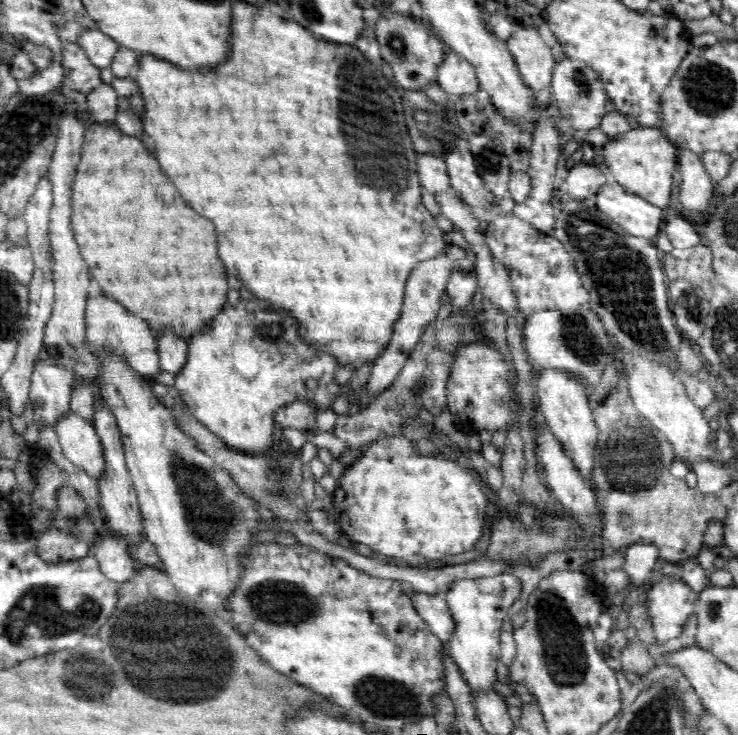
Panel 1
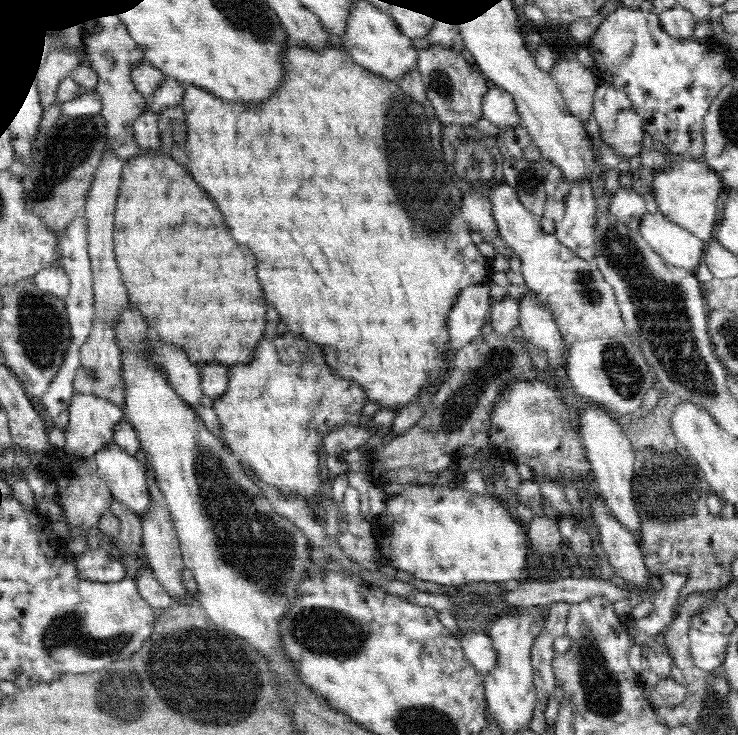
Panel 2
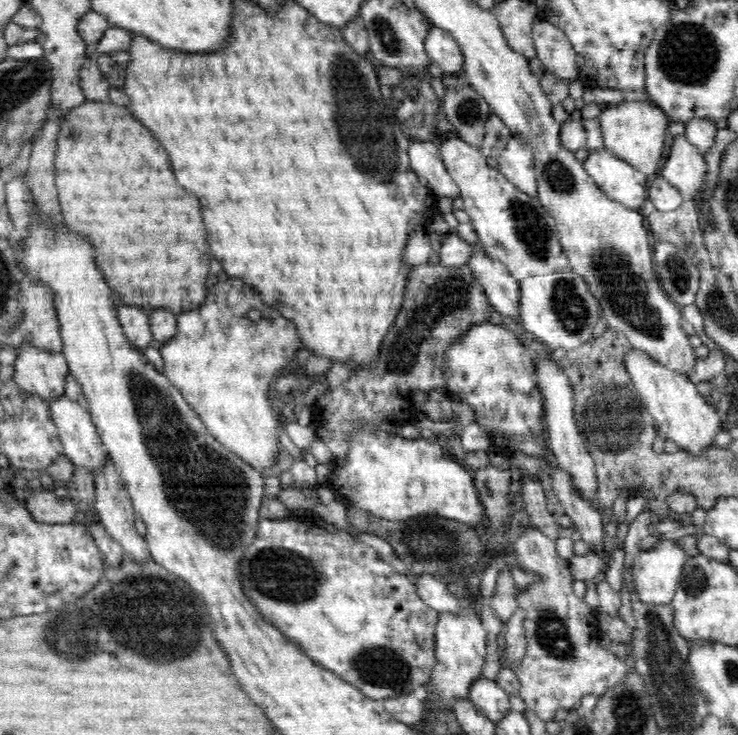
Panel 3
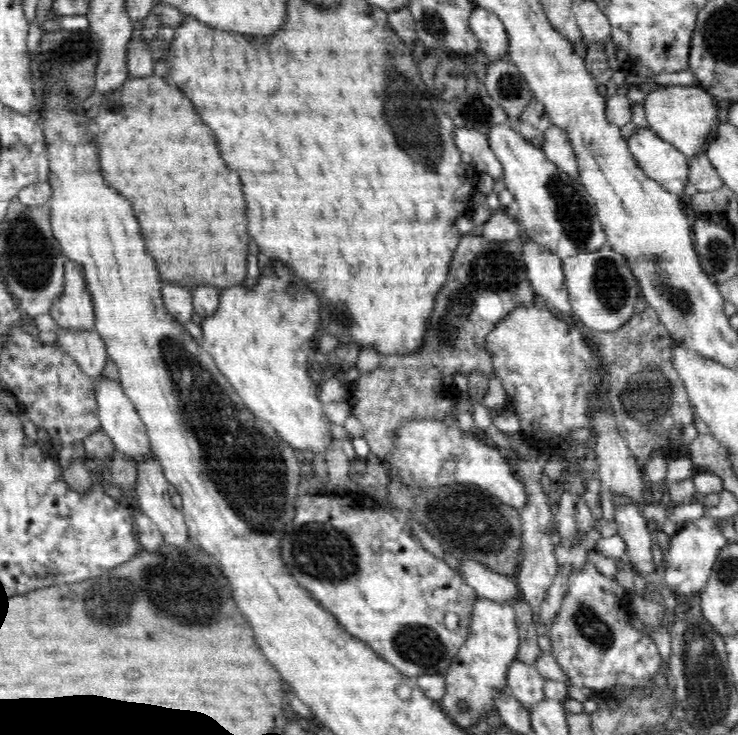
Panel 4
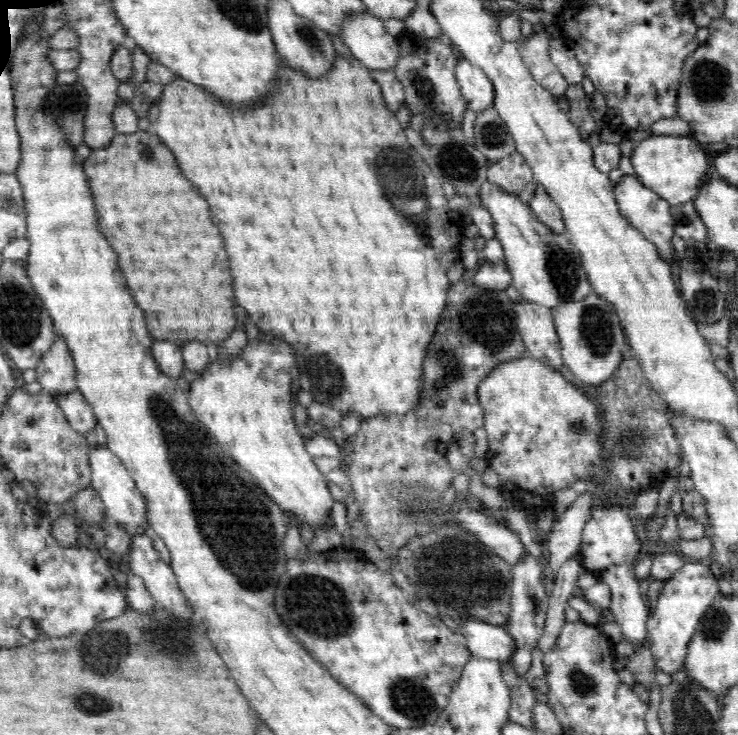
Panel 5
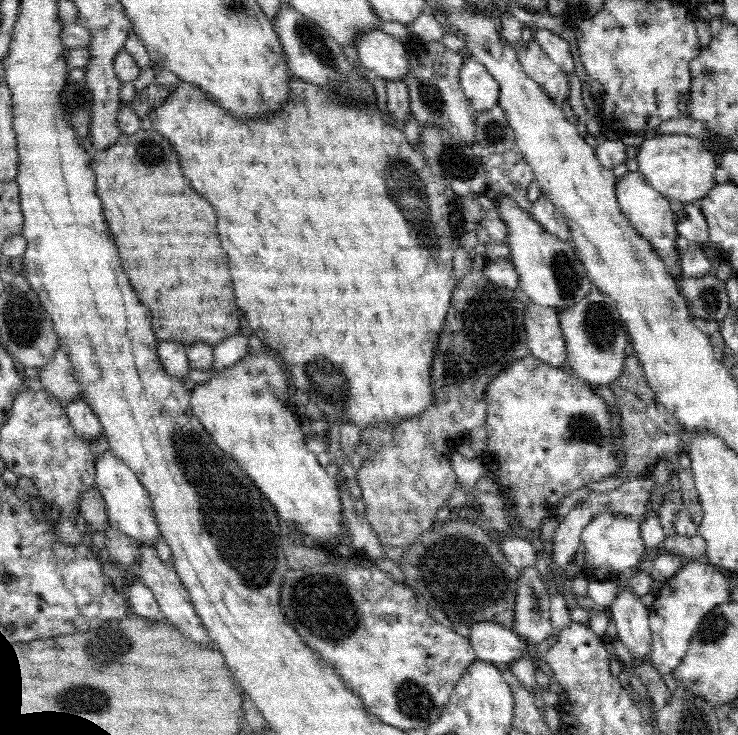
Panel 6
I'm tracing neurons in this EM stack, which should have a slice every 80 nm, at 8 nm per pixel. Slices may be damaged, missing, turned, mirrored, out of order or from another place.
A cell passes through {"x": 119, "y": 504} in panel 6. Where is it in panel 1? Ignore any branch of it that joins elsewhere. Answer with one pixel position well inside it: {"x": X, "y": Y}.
{"x": 79, "y": 441}

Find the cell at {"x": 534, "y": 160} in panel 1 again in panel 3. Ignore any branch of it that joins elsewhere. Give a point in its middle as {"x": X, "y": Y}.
{"x": 517, "y": 164}

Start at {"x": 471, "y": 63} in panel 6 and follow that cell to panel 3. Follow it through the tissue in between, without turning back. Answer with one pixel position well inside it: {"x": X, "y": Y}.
{"x": 441, "y": 48}

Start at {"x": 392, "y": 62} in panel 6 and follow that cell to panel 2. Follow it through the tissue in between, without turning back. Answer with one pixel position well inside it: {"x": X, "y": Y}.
{"x": 373, "y": 40}

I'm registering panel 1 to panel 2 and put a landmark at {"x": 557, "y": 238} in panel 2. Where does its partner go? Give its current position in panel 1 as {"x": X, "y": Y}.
{"x": 519, "y": 208}

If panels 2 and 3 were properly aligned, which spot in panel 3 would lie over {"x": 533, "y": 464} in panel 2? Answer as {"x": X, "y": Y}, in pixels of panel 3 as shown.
{"x": 478, "y": 403}

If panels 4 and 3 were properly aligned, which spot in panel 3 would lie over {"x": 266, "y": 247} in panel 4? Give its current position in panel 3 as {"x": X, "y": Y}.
{"x": 229, "y": 271}

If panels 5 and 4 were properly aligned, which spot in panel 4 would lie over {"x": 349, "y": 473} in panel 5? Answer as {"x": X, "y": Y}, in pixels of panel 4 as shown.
{"x": 364, "y": 420}

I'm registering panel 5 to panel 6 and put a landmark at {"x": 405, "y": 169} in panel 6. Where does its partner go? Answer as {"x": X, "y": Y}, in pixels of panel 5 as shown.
{"x": 405, "y": 169}

